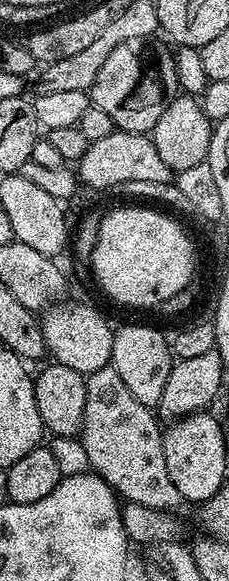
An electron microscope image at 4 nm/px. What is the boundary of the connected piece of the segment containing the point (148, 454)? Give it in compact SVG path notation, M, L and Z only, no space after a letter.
M108 364L100 371L86 377L86 402L84 403L84 419L82 420L80 438L82 437L82 449L86 452L87 459L90 460L89 468L97 473L99 477L103 477L123 502L144 503L144 507L174 511L177 510L177 505L181 506L183 504L183 500L180 491L176 491L176 486L172 484L172 479L168 476L168 463L164 463L164 443L162 442L164 429L163 426L160 427L158 424L160 424L160 421L155 410L151 406L140 403L140 399L134 398L132 391L128 391L128 386L124 384L124 379L120 379L120 375L116 375L113 365Z

